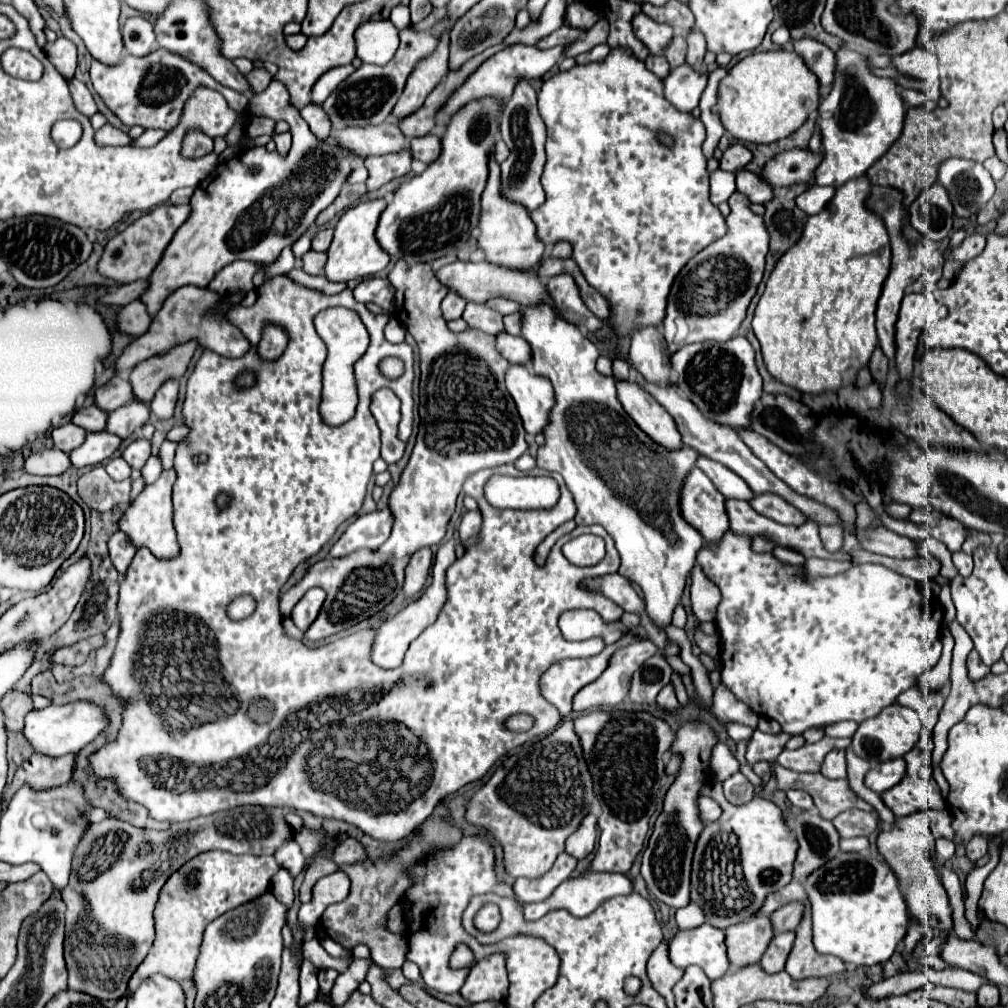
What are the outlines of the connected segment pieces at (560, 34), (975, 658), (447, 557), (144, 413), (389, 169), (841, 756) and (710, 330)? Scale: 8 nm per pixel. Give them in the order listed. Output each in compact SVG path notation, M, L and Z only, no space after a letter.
M563 25L557 31L553 31L551 35L539 39L539 43L535 47L537 49L551 49L555 45L569 45L569 43L575 41L575 37L581 37L581 31L579 29L571 29L569 25Z
M975 649L967 657L967 671L969 671L969 677L975 679L975 681L981 679L981 677L985 677L989 673L987 665L983 665L983 661L981 661L981 657L979 657L979 653Z
M451 539L447 543L443 543L435 555L435 565L433 565L433 583L427 587L427 591L413 603L409 603L405 609L401 609L395 617L387 619L379 631L377 631L377 637L375 637L375 645L373 645L373 661L379 665L379 667L387 667L387 669L393 669L393 667L399 667L403 663L403 657L409 649L409 643L413 639L417 639L421 635L421 631L425 631L425 627L433 625L435 619L439 617L443 605L447 603L447 587L445 587L445 571L449 569L451 561L455 561L455 547L457 547L457 539Z
M133 399L129 405L123 405L121 409L109 413L105 431L119 435L121 439L127 439L131 433L141 429L147 421L149 421L149 405L139 399Z
M389 153L381 157L369 157L365 159L365 167L369 169L369 179L367 179L367 189L377 191L381 185L395 177L403 177L411 171L411 153Z
M831 751L827 753L821 773L827 779L845 779L847 777L847 763L845 763L845 751Z
M739 191L733 193L729 197L729 205L731 205L731 213L727 217L727 235L713 241L703 251L699 251L693 259L689 259L671 285L671 293L667 299L667 313L663 319L665 341L667 341L671 353L681 349L683 345L697 343L697 341L731 339L737 333L741 321L745 319L747 307L749 307L753 295L757 293L757 285L761 283L763 269L765 269L765 255L769 251L769 233L763 225L763 219L749 209L749 199L745 195L741 195Z

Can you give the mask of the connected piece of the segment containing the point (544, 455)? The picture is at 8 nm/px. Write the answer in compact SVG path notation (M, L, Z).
M523 307L521 313L521 335L533 349L533 371L547 377L555 389L555 409L551 411L551 425L547 425L545 431L545 445L537 453L537 467L563 475L577 505L577 525L599 523L615 539L621 555L619 573L643 589L649 619L655 627L665 631L667 609L675 609L679 605L685 579L695 565L697 551L703 547L701 533L691 529L691 525L679 517L679 485L683 485L683 477L693 469L697 453L689 447L683 447L679 453L667 453L649 441L649 437L623 411L615 393L615 379L601 375L595 369L601 353L595 343L579 331L579 327L555 317L547 307Z

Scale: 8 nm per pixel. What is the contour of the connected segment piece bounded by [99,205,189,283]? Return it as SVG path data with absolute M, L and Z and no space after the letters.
M159 205L153 211L141 215L123 233L109 239L109 243L105 245L105 253L99 261L99 273L119 283L149 279L155 267L159 265L167 245L171 243L175 231L185 223L187 217L189 217L189 205Z

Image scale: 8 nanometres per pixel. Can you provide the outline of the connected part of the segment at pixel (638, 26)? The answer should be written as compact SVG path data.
M643 13L633 19L633 33L649 49L651 55L661 55L675 35L669 25L659 25L649 17L643 17Z

